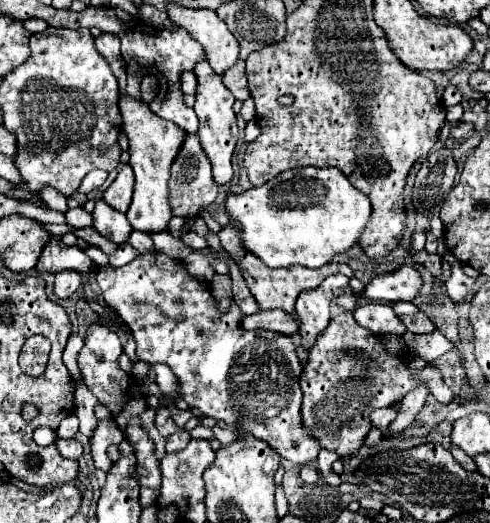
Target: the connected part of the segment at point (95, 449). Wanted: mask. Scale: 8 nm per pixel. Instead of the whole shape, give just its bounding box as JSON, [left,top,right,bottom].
[90,419,124,471]

